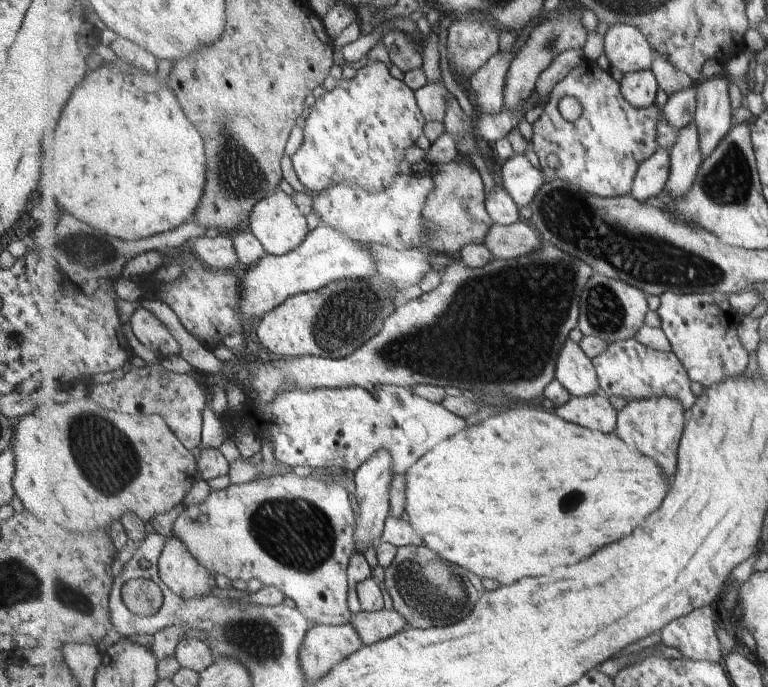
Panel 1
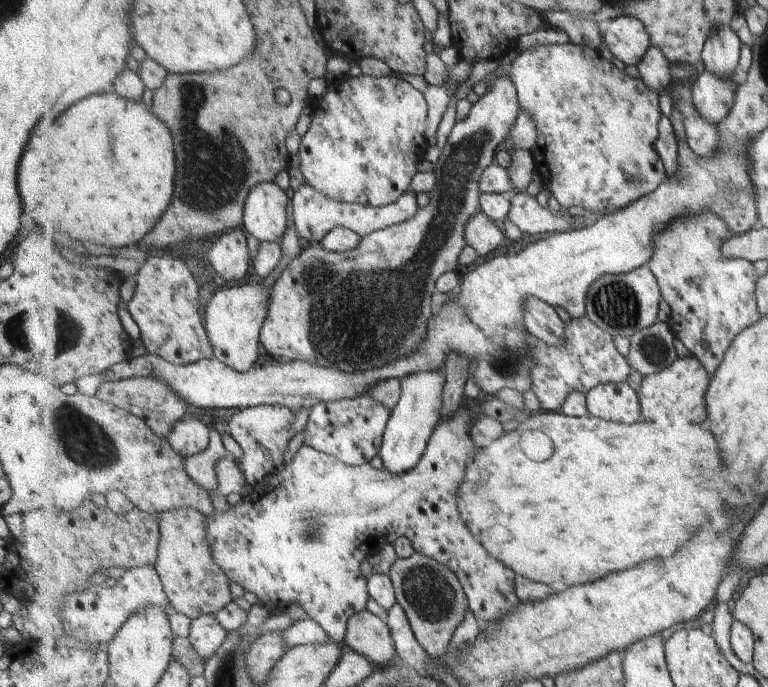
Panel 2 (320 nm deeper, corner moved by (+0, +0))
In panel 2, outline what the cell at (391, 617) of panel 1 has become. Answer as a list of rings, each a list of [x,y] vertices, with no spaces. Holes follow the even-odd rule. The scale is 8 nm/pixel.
[[[367,610],[350,618],[344,644],[367,655],[378,667],[398,659],[389,625]]]

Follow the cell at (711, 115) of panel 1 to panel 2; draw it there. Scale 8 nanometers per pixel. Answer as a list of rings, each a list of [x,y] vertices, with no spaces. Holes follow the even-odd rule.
[[[729,23],[713,27],[702,52],[705,70],[730,77],[739,64],[741,46],[741,38]]]

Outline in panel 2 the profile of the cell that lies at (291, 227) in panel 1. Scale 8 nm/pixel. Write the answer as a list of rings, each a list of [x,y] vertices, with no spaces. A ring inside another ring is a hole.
[[[273,181],[251,188],[244,205],[242,227],[260,241],[279,242],[289,226],[289,196]]]

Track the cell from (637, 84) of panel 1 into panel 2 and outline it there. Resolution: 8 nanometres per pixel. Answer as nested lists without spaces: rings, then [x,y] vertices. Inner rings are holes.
[[[652,44],[646,56],[637,66],[639,77],[654,91],[659,91],[660,94],[665,93],[669,82],[675,80],[669,74],[669,63],[671,62],[664,50]]]

